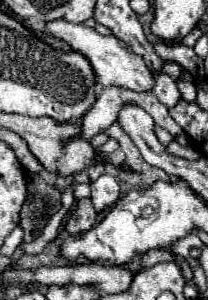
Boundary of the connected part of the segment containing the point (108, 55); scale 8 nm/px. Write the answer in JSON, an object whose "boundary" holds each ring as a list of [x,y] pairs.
{"boundary":[[[54,20],[48,22],[44,26],[44,32],[64,40],[74,52],[80,52],[82,56],[86,56],[90,60],[90,66],[94,70],[96,82],[102,86],[120,86],[120,88],[128,88],[134,92],[150,92],[154,86],[154,78],[152,72],[146,68],[142,56],[130,52],[128,48],[120,46],[120,40],[116,36],[102,36],[98,34],[94,28],[88,28],[84,24],[74,24],[74,22],[66,22],[66,20]]]}

